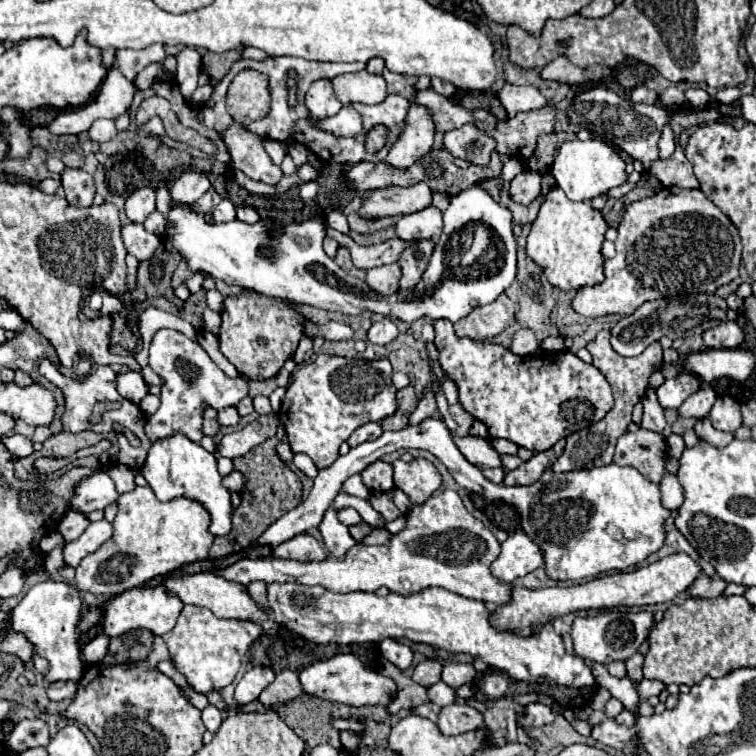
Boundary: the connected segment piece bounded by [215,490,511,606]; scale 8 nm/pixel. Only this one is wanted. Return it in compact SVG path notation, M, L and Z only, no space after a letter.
M443 490L431 496L427 502L417 504L409 510L405 528L399 534L391 536L389 544L383 546L361 546L355 544L345 560L327 558L323 562L297 562L297 560L277 560L263 558L251 560L241 558L225 570L215 570L215 574L225 576L241 584L251 582L297 582L305 586L323 586L333 592L375 592L381 586L387 586L391 592L409 596L425 588L437 586L453 594L473 598L485 604L505 604L511 596L511 584L497 580L489 572L489 564L499 554L497 538L473 518L457 492Z

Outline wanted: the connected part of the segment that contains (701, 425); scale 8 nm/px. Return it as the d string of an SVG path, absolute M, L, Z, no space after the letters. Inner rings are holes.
M709 418L697 420L697 424L695 424L695 434L697 434L699 440L703 440L703 442L707 442L707 444L713 444L713 446L717 446L717 448L727 446L727 444L733 440L733 434L715 430Z

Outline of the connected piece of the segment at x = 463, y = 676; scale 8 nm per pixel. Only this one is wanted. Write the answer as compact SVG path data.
M447 662L443 666L443 682L449 684L451 688L459 688L463 684L473 682L477 670L471 664L457 664L457 662Z

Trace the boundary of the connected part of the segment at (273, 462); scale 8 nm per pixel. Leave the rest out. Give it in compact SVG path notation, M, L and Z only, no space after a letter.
M277 436L275 438L269 438L267 442L255 446L253 450L249 450L245 456L239 456L239 458L233 460L235 470L245 476L245 488L243 488L243 494L241 494L241 504L233 512L233 516L235 516L233 530L227 536L215 538L215 542L213 542L211 550L209 550L209 558L211 560L225 558L231 552L239 552L239 550L247 548L275 520L279 520L285 512L293 510L301 502L301 480L277 456L277 452L275 452L277 442L279 442Z

